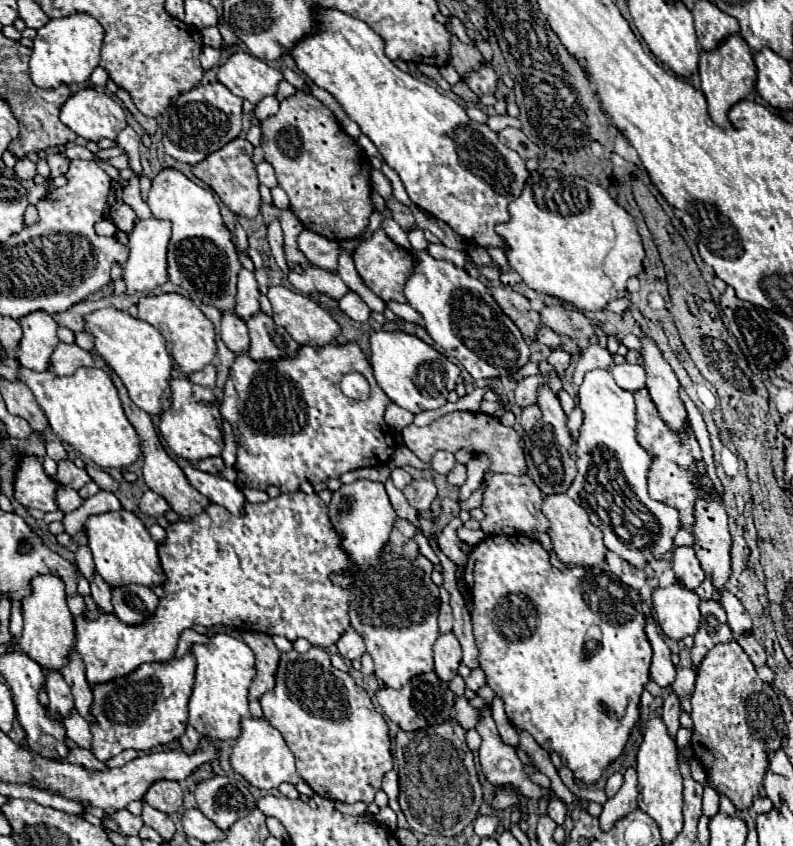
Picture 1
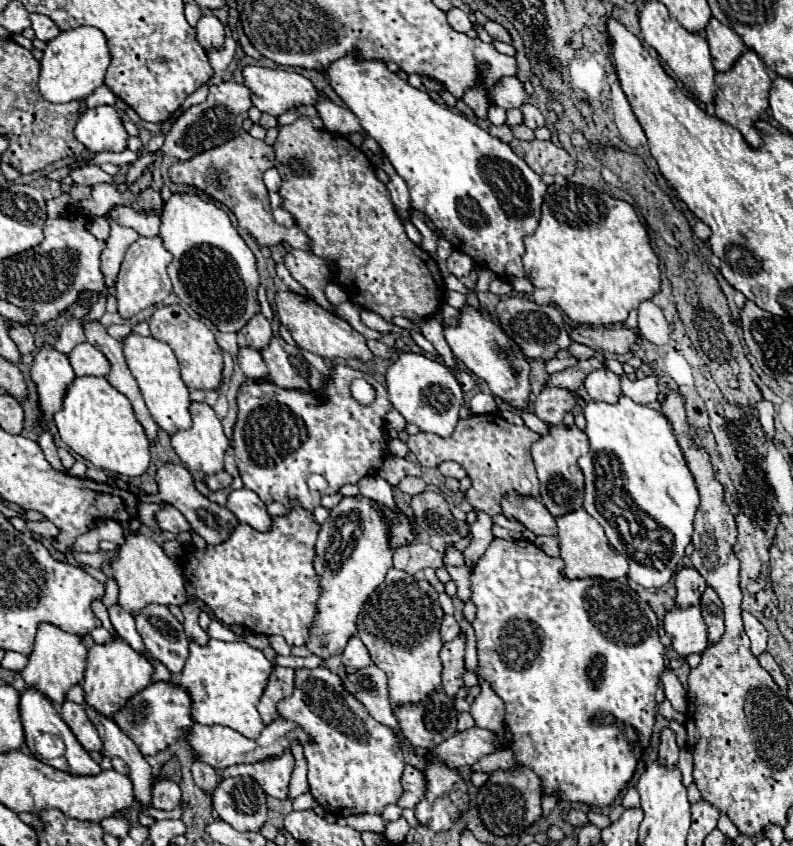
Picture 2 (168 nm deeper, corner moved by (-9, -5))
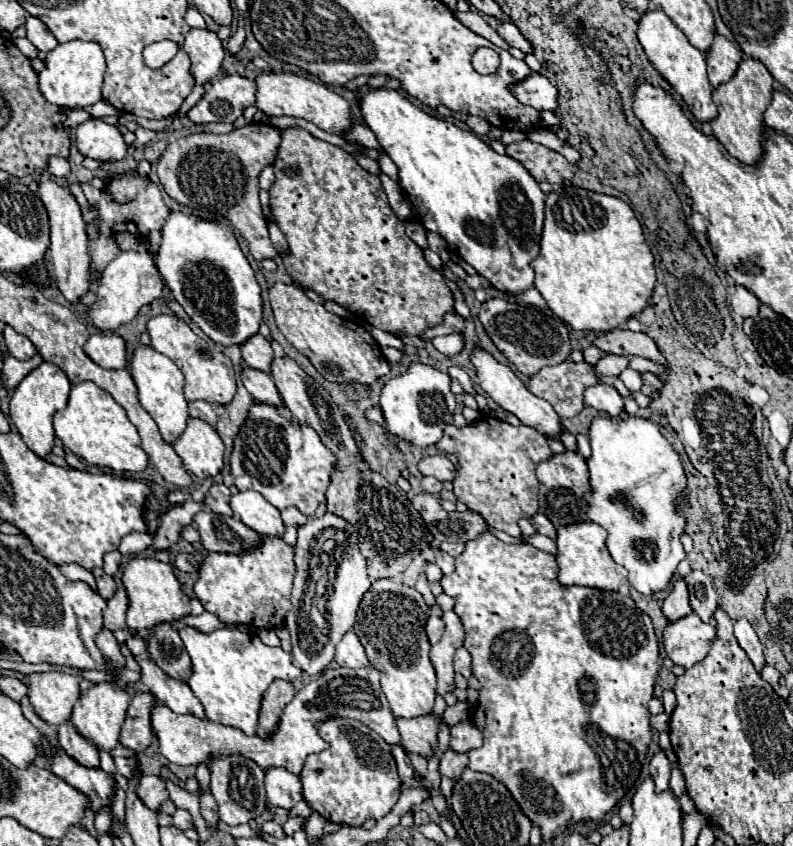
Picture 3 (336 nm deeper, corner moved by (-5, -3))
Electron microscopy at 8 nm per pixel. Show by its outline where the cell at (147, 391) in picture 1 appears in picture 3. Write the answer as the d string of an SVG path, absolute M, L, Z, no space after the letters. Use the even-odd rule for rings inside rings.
M138 343L134 347L134 351L132 351L130 375L132 375L132 379L134 379L136 387L138 387L140 403L150 413L150 417L156 421L162 439L166 443L174 443L178 439L178 435L184 431L186 421L190 417L188 415L188 401L182 395L182 387L184 387L182 371L166 355L160 355L150 345Z

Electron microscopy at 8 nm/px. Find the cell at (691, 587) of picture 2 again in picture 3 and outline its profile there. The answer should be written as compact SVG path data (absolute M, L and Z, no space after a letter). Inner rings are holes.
M678 577L674 581L670 595L662 601L662 611L668 621L676 621L676 619L692 613L692 607L688 603L688 583L684 583L682 577Z

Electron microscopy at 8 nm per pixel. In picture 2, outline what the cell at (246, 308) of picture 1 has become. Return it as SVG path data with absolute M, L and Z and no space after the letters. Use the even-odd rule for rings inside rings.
M258 313L242 329L242 335L244 335L248 347L252 347L256 351L262 351L270 343L270 339L272 339L272 329L270 329L270 323L264 319L264 315Z

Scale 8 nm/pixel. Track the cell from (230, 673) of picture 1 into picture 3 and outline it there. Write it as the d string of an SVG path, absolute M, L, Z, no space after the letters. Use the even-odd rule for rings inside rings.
M192 627L180 629L180 637L192 659L192 675L186 679L188 687L204 705L210 721L242 729L246 735L256 735L260 699L274 679L294 681L302 671L292 663L292 655L280 647L268 647L258 635L240 629L218 629L214 633L200 633Z

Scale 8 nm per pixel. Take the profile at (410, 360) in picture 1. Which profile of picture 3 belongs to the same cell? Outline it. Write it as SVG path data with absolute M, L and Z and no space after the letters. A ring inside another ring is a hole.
M412 361L404 373L390 377L380 393L380 409L386 419L386 429L418 447L436 445L442 439L444 427L452 423L454 407L456 395L450 389L448 373L420 361Z

